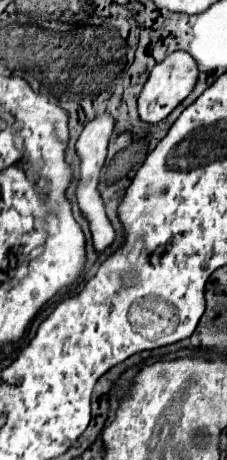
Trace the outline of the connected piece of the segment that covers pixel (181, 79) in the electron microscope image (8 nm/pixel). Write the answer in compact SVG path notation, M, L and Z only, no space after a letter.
M172 52L170 56L166 56L162 62L158 62L152 70L150 76L138 96L138 116L142 122L146 124L156 124L160 120L164 120L194 88L198 80L198 68L192 56L188 56L188 52Z

